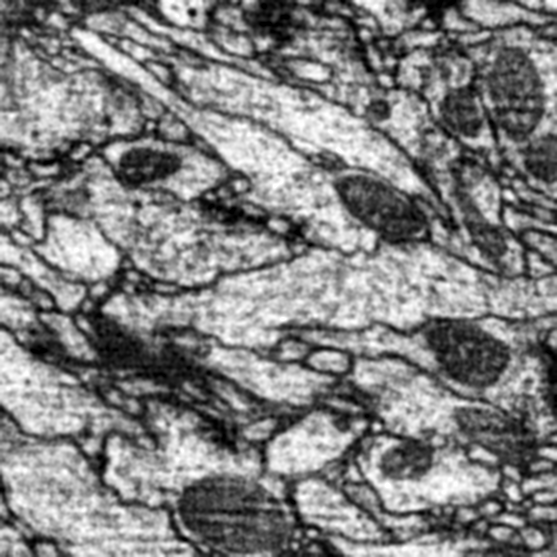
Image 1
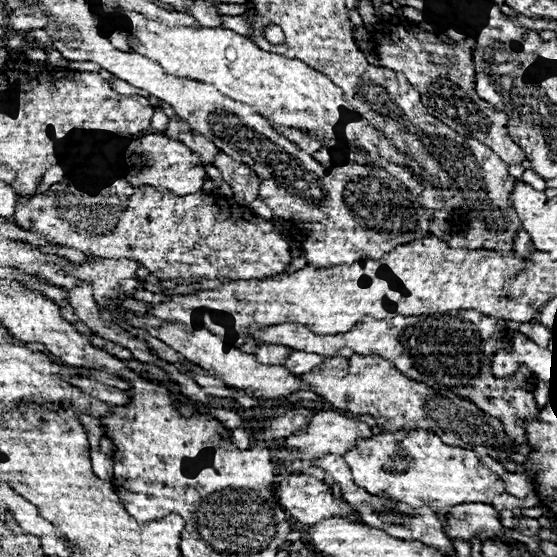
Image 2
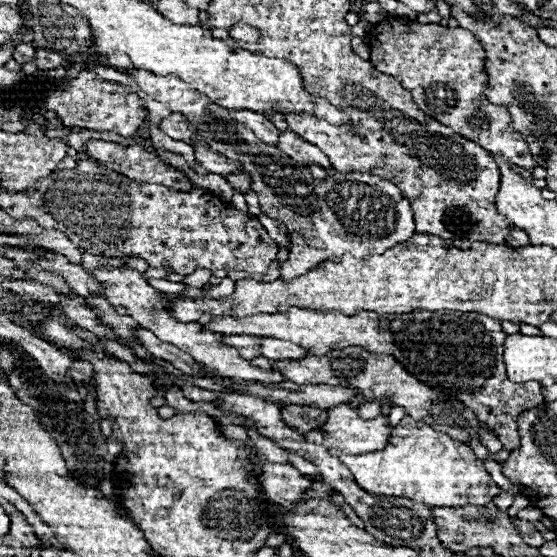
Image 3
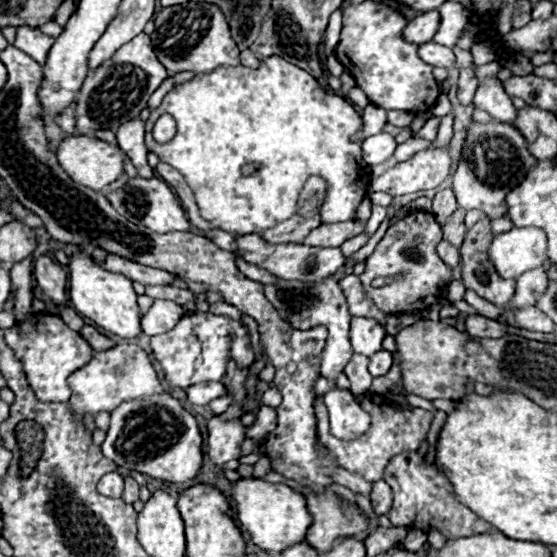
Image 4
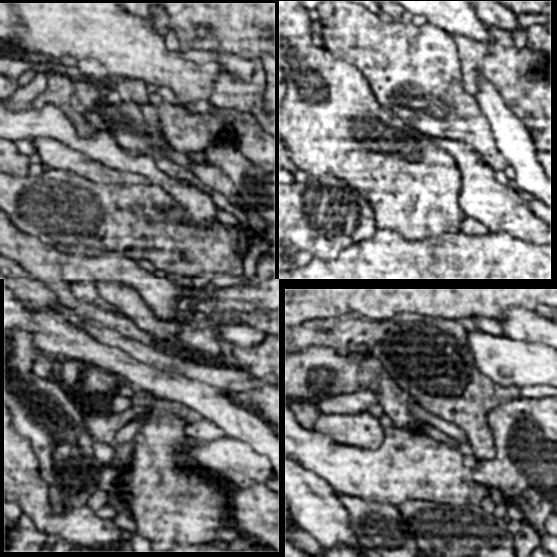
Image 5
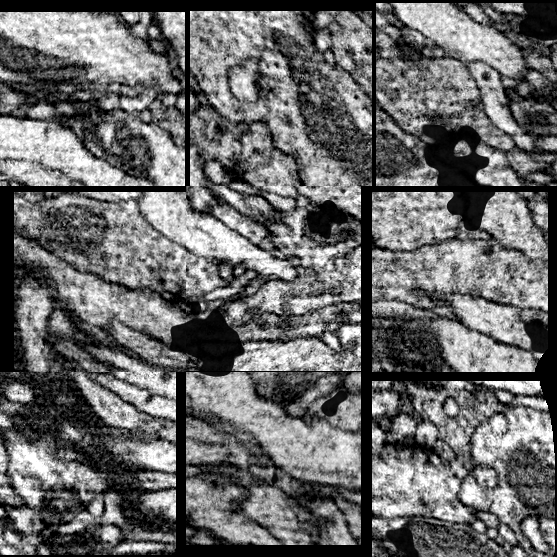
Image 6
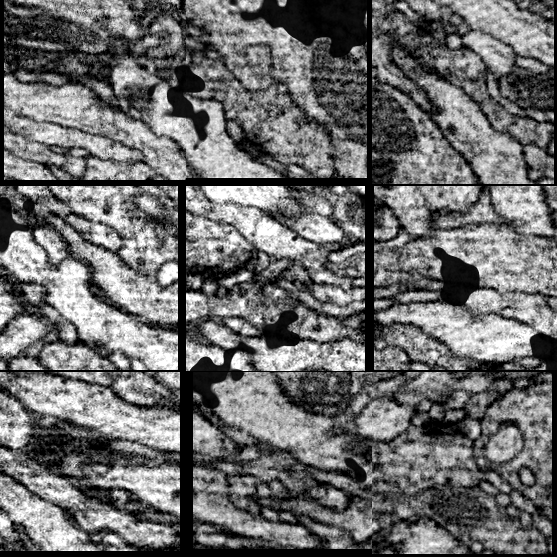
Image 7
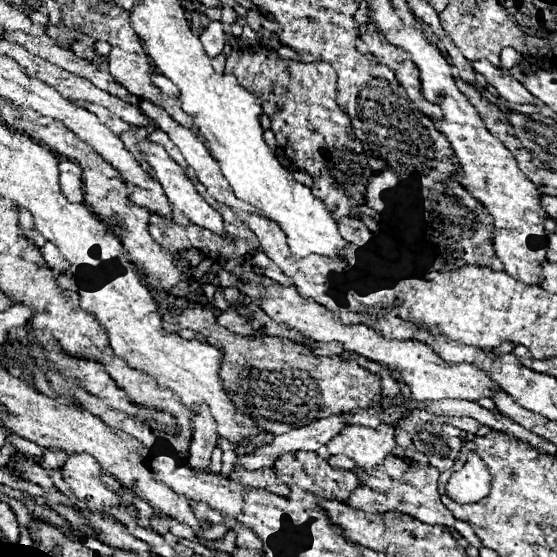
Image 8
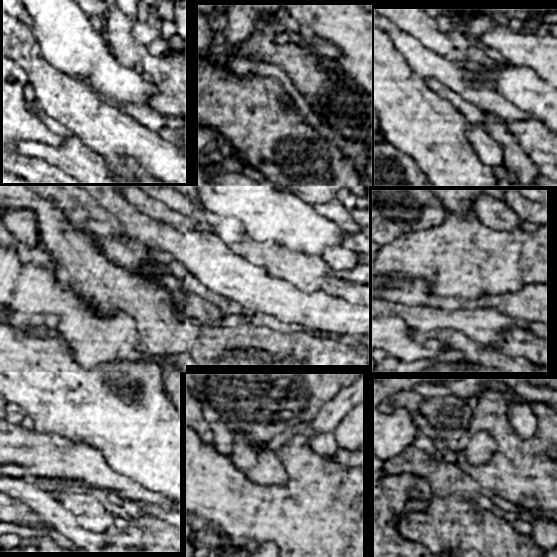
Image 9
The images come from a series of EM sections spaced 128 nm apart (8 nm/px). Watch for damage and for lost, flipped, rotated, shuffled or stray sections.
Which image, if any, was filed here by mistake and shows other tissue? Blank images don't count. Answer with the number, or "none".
4

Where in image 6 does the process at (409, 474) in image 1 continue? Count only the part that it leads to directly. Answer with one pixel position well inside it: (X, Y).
(402, 483)

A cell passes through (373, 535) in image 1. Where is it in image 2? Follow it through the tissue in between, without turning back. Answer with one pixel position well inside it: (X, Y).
(308, 499)

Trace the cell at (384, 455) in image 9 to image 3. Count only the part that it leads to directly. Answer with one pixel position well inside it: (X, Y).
(344, 430)

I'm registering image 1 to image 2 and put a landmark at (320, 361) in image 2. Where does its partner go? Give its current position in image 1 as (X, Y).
(322, 353)

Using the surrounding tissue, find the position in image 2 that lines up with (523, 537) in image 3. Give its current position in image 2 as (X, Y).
(527, 536)

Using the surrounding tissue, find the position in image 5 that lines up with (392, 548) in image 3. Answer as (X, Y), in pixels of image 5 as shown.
(375, 556)

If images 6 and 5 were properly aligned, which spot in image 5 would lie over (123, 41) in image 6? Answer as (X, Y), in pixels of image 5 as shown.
(117, 28)

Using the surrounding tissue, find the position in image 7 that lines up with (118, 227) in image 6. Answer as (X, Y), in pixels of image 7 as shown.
(128, 198)

